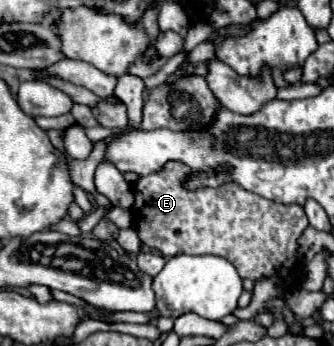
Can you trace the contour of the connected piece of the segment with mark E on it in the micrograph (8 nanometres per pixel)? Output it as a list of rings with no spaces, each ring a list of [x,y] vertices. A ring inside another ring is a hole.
[[[169,160],[161,170],[139,176],[131,184],[135,202],[131,206],[133,224],[143,246],[157,250],[163,258],[175,254],[213,254],[227,258],[239,276],[251,280],[279,276],[283,288],[295,288],[303,280],[303,266],[297,260],[299,236],[309,226],[305,210],[299,204],[277,204],[247,192],[237,182],[225,182],[217,188],[187,190],[183,182],[191,168]]]

